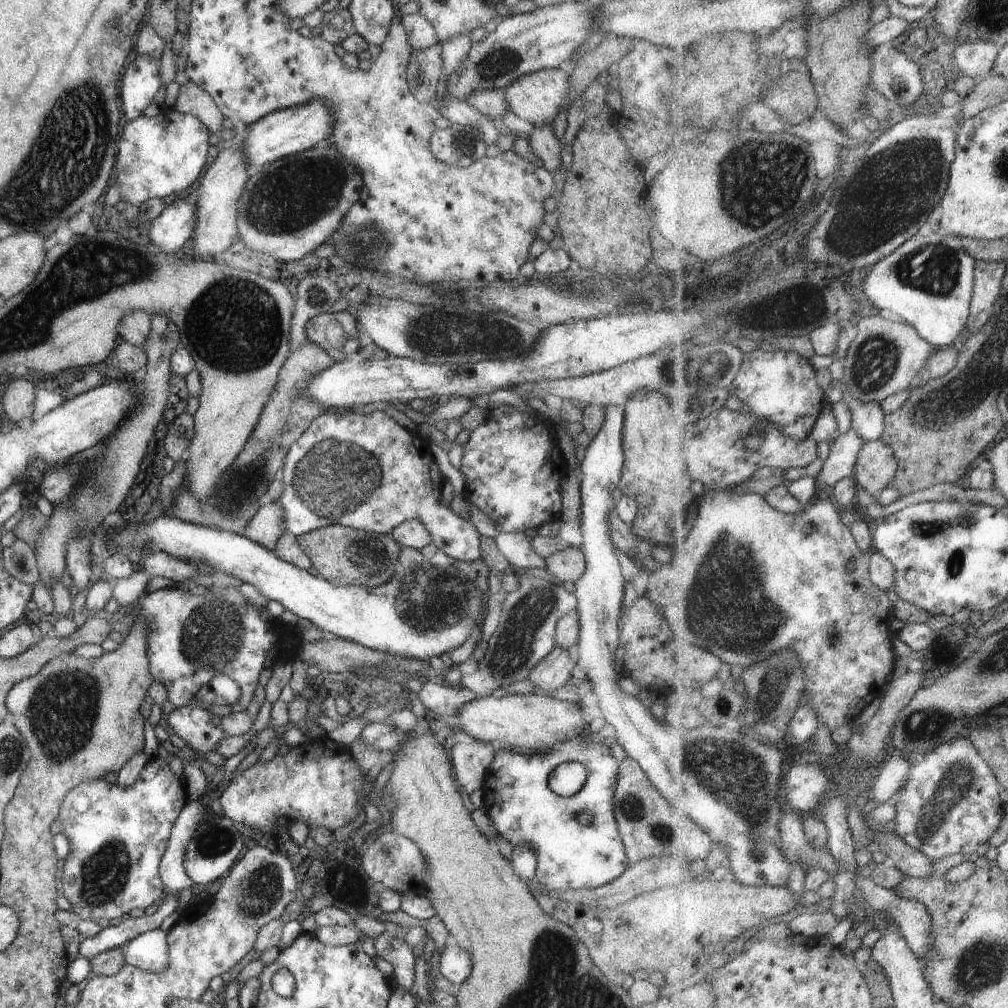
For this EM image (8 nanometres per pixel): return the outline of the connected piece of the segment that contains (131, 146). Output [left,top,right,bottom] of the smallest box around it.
[115,107,209,206]

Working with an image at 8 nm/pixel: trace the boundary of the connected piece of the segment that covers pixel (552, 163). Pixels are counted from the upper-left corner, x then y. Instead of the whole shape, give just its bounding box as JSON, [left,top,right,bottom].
[527,125,561,174]

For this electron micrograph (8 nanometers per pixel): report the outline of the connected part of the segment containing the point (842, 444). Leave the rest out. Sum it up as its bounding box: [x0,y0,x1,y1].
[815,428,864,487]

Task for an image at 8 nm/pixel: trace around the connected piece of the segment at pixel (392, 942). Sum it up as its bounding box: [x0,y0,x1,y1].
[374,925,413,989]

